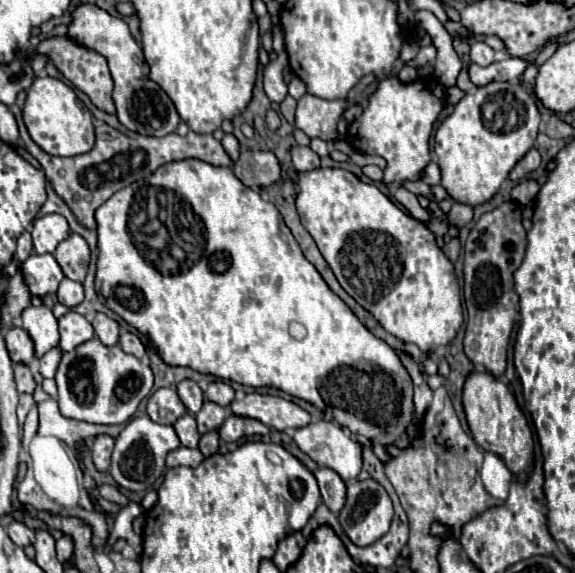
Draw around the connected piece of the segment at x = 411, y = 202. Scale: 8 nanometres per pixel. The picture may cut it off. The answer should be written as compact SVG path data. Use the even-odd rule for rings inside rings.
M398 187L396 191L394 191L394 197L416 217L416 219L420 219L420 221L424 221L424 223L428 223L430 221L430 215L426 213L426 209L422 209L420 207L420 203L418 203L418 197L414 195L414 193L410 193L408 189L404 189L404 187Z

